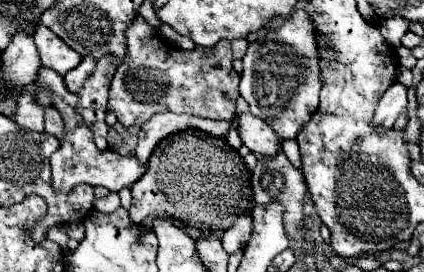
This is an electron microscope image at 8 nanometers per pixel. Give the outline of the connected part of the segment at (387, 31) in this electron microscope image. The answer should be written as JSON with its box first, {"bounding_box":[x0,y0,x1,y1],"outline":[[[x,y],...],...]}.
{"bounding_box":[380,17,408,47],"outline":[[[392,17],[392,19],[386,19],[380,29],[382,29],[382,35],[390,41],[390,45],[398,47],[402,35],[408,31],[408,21],[402,17]]]}

